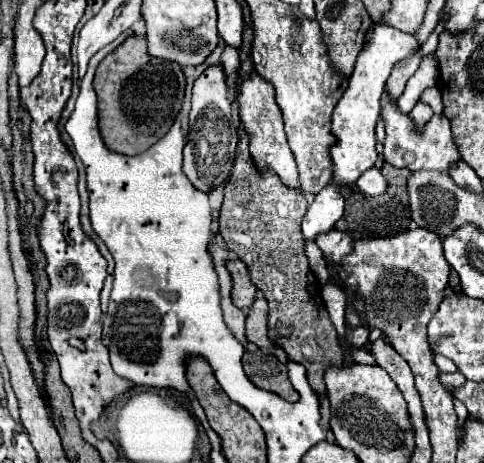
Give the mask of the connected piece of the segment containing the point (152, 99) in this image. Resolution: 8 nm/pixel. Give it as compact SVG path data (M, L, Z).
M146 36L126 38L98 66L94 90L98 94L100 134L114 152L134 156L158 142L172 126L182 108L186 76L182 66L172 60L160 60L148 54Z

